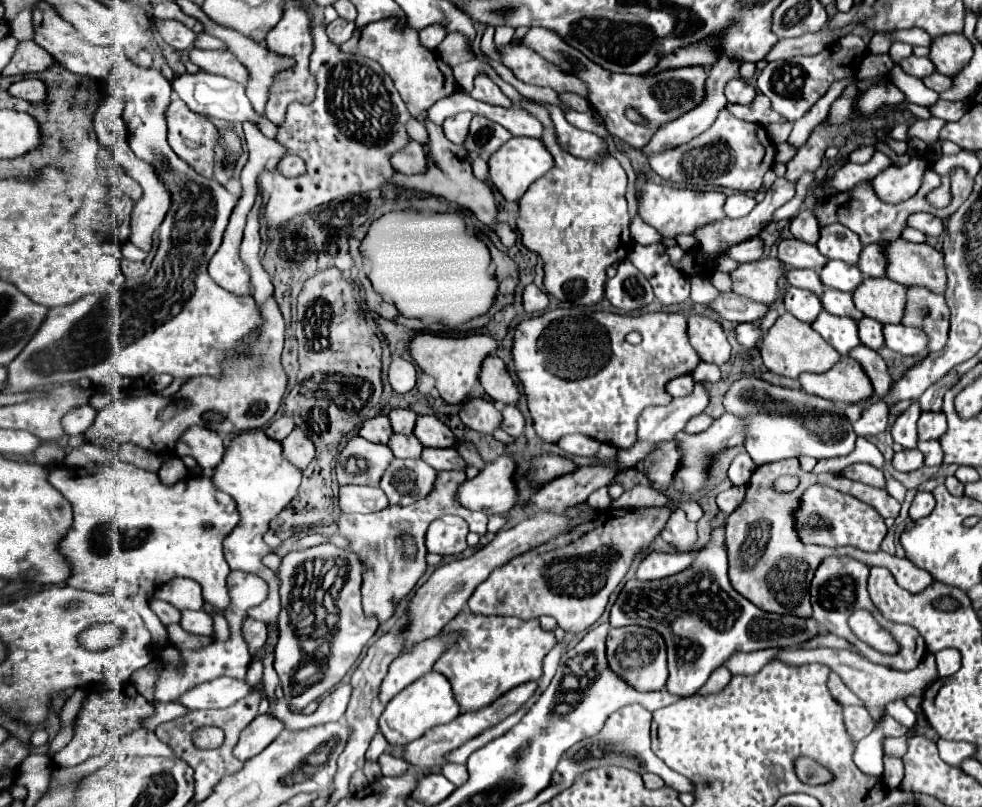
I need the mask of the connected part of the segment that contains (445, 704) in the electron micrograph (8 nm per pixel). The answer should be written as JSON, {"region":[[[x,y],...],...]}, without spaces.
{"region":[[[431,670],[423,678],[415,680],[405,690],[401,690],[385,706],[385,710],[379,718],[379,730],[383,732],[383,736],[387,738],[389,744],[399,744],[401,746],[401,744],[409,744],[409,742],[417,740],[431,726],[451,722],[457,714],[459,714],[459,702],[455,700],[455,696],[451,692],[449,680],[443,674]]]}

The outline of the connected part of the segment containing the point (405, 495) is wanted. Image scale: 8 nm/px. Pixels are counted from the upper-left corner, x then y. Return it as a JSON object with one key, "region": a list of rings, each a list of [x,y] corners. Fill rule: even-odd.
{"region":[[[395,458],[385,470],[379,486],[387,494],[389,504],[411,504],[423,498],[433,488],[437,472],[421,460]]]}

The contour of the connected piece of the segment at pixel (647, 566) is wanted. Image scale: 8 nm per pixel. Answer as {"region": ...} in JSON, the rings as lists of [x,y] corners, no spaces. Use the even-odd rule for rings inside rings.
{"region":[[[653,552],[641,562],[637,570],[637,578],[639,580],[663,580],[663,578],[669,578],[673,574],[687,570],[691,564],[693,564],[691,554]]]}

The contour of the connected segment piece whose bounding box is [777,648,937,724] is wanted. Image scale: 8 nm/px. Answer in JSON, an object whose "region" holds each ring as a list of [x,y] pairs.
{"region":[[[831,648],[784,649],[778,653],[777,658],[789,666],[801,666],[807,663],[829,666],[833,672],[837,672],[841,676],[841,680],[847,684],[847,688],[865,704],[865,708],[869,710],[875,724],[885,714],[885,706],[889,704],[889,700],[905,700],[909,696],[923,696],[927,686],[937,680],[937,664],[935,664],[933,654],[927,654],[927,658],[917,666],[917,670],[911,670],[911,672],[897,672],[891,668],[887,670],[885,666],[873,664],[855,652]]]}

